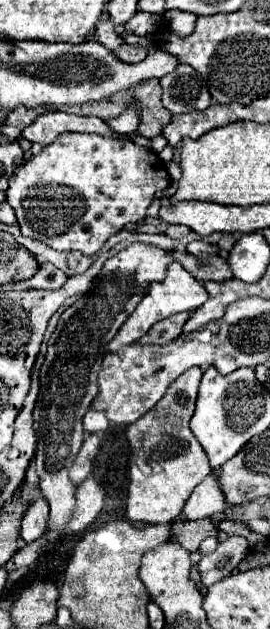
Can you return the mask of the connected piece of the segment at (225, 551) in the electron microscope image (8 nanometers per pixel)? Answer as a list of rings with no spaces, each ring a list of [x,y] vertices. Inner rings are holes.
[[[233,535],[221,541],[213,553],[203,555],[203,559],[197,563],[201,573],[201,583],[205,587],[211,587],[219,579],[231,575],[235,567],[245,559],[247,551],[249,551],[249,543],[245,537]]]

